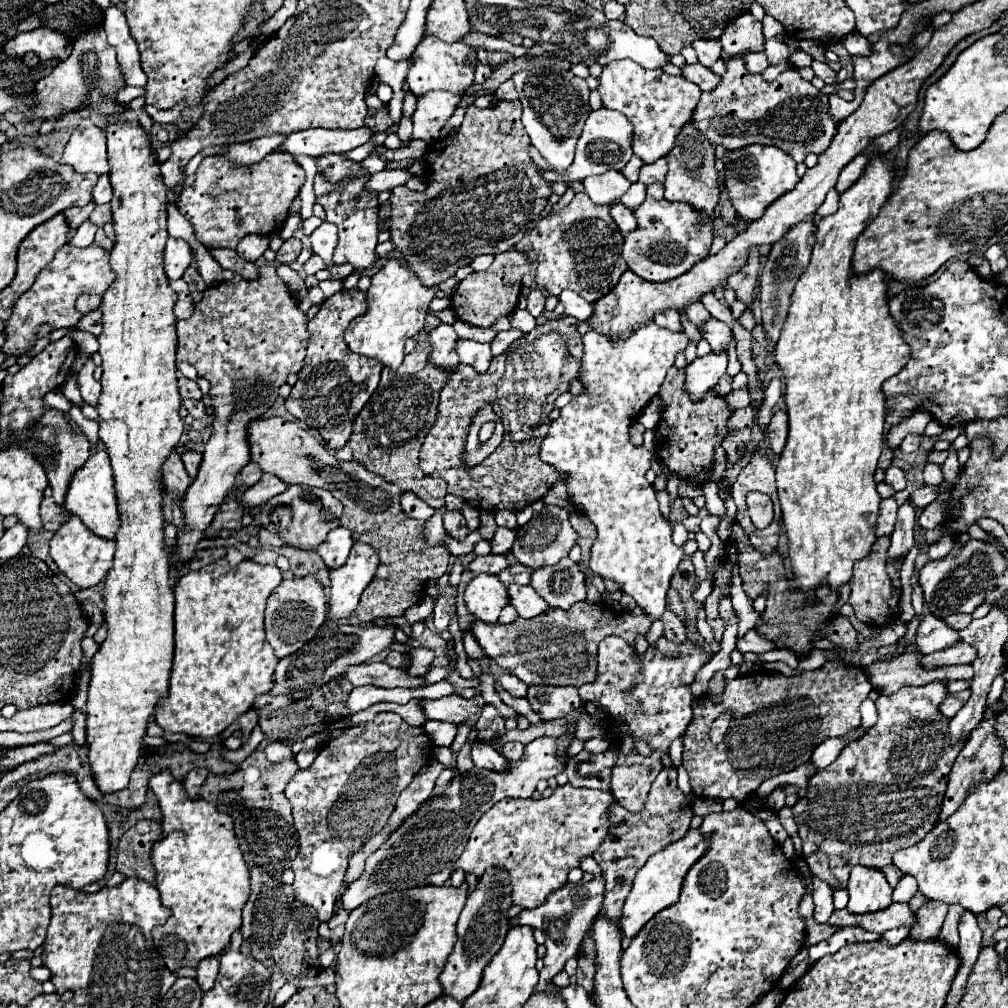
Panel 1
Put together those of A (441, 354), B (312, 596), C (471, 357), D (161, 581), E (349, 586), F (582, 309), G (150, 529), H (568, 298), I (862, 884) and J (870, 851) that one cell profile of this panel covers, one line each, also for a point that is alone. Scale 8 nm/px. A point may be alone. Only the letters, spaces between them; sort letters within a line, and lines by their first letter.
A
B
C
D G
E
F H
I
J

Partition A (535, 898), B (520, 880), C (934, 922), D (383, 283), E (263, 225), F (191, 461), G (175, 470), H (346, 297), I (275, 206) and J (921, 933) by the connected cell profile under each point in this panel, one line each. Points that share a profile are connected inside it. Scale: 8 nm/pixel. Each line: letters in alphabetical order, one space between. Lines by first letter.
A B
C J
D
E I
F
G
H

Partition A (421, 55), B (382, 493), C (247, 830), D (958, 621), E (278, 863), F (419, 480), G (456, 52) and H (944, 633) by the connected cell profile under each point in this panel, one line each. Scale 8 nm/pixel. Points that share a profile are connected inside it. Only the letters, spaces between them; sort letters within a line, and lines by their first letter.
A G
B
C E
D
F
H

